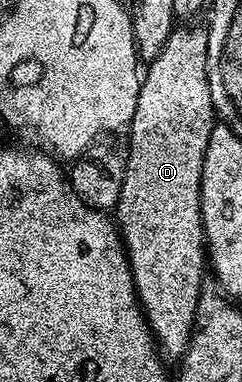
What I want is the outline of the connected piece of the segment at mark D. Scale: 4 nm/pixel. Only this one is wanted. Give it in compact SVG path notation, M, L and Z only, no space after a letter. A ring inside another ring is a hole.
M194 25L175 26L173 33L168 37L164 49L153 60L150 66L145 68L142 75L142 88L136 101L136 113L132 113L132 121L128 128L130 134L130 152L125 152L126 172L120 189L118 206L116 208L116 226L122 237L122 245L126 252L126 260L130 263L130 272L134 278L134 288L138 294L138 302L142 304L142 313L146 317L146 323L150 326L150 332L161 350L174 357L180 357L190 346L190 335L194 331L194 318L198 316L198 299L202 296L204 284L202 284L202 269L208 265L208 255L204 250L204 236L202 233L202 174L204 173L204 153L208 149L208 137L212 135L212 129L216 122L216 112L212 105L212 93L208 85L208 37L207 28L190 27Z

